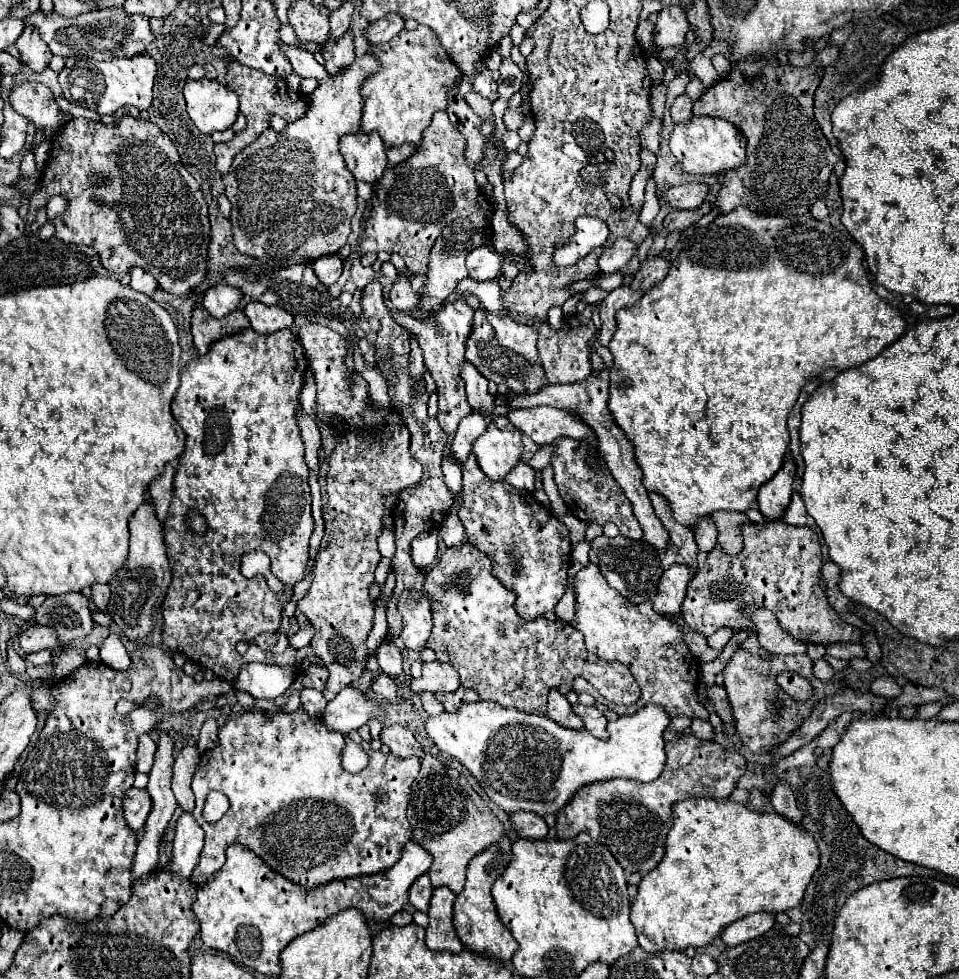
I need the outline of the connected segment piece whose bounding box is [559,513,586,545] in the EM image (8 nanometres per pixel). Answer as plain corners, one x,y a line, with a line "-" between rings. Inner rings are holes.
568,513
564,516
561,516
559,521
563,522
563,524
565,524
569,530
570,542
573,545
585,538
586,523
579,520
576,516
573,516
573,514

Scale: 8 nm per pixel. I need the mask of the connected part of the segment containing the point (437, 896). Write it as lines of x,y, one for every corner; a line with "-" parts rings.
441,886
433,890
431,906
429,906
429,928
425,942
431,950
449,950
449,952
461,952
463,942
459,940
455,928
453,928
453,902
455,892

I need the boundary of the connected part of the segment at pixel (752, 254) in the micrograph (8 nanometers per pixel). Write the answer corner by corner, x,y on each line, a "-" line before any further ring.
735,208
733,212
729,214
721,214
717,216
711,224
707,226
697,226
697,228
687,228
687,232
681,234
681,240
679,240
679,254
675,252
673,260
671,260
671,268
669,268
669,274
663,282
659,282
655,288
651,288
633,308
623,308
621,312
617,312
617,332
609,344
609,350
613,354
613,368
611,368
611,386
609,386
609,410
615,418
615,422
625,430
627,438
635,444
635,458
637,458
637,464
641,466
643,470
643,486
649,490
649,492
659,492
663,494
669,504
671,504
671,510
673,510
673,518
683,524
683,526
693,526
699,518
715,512
715,510
737,510
737,512
747,512
751,508
751,504
755,502
757,498
757,490
761,488
761,484
765,484
767,480
771,480
771,476
781,468
783,460
785,460
785,454
787,454
787,448
789,448
789,432
787,432
787,414
789,410
793,408
793,404
797,402
799,398
799,392
801,388
807,384
807,380
813,380
815,376
819,376
821,372
829,370
829,368
841,368
841,370
849,370
857,364
863,364
871,358
875,358
883,348
887,348
889,344
893,344
895,340
899,340
899,336
903,336
903,332
907,330
907,322
901,314
901,310
897,310
895,306
891,306
889,302
885,302
877,292
875,292
875,286
873,282
869,280
867,276
867,270
863,268
863,250
855,244
855,240
847,234
847,232
839,232
837,228
833,228
829,222
819,222
815,220
809,212
805,216
797,216
797,218
785,218
785,216
757,216
753,212
749,212
747,208

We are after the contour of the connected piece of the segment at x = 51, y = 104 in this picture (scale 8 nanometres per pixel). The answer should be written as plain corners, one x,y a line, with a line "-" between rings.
25,82
17,88
11,88
9,102
15,112
23,114
37,128
45,130
47,138
51,138
63,126
53,92
39,82

